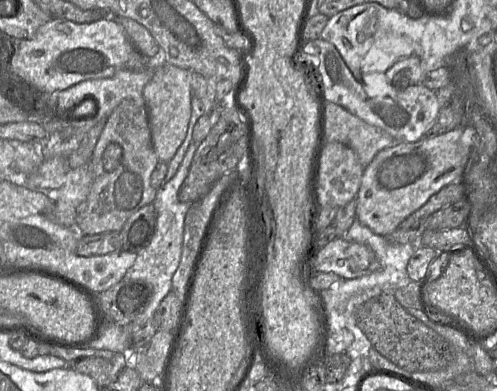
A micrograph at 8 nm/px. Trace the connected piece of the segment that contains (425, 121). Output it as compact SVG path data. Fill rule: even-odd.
M321 37L306 41L304 52L316 57L316 62L310 69L321 82L325 101L342 106L366 123L386 131L398 142L412 143L421 140L438 117L441 104L437 94L422 84L398 89L388 81L385 73L368 73L362 70L361 79L357 79L336 47Z

